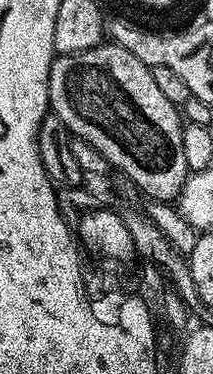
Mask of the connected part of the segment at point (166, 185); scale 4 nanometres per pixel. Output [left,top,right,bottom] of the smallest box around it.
[48,42,190,202]

